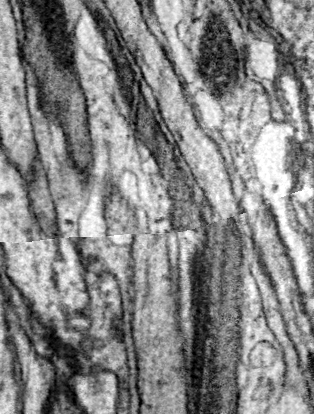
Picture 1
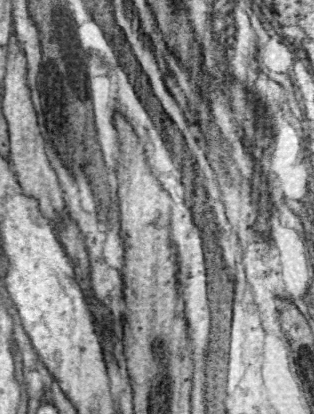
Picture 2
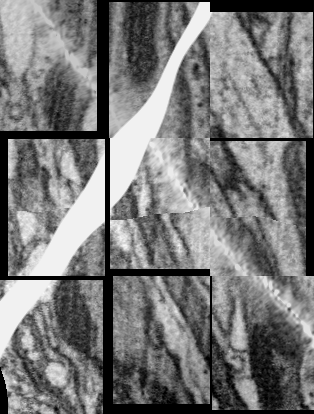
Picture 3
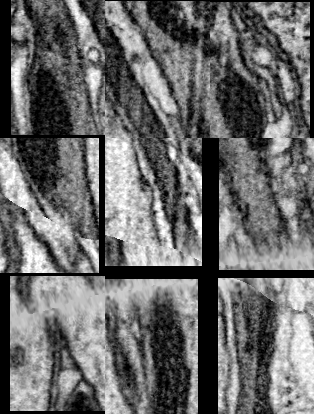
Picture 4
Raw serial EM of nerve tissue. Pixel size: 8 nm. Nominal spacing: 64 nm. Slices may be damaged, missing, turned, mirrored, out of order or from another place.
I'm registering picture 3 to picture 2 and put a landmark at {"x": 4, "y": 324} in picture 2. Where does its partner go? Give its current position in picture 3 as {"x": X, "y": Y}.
{"x": 306, "y": 105}

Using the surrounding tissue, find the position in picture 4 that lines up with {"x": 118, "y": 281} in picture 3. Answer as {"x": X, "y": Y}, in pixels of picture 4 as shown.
{"x": 207, "y": 132}

